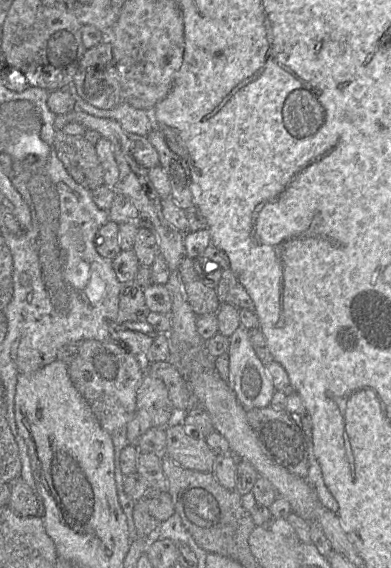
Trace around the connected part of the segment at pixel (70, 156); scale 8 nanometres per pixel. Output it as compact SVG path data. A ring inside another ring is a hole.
M56 131L54 147L57 157L76 183L90 191L104 184L103 168L95 145L83 136L71 136Z

